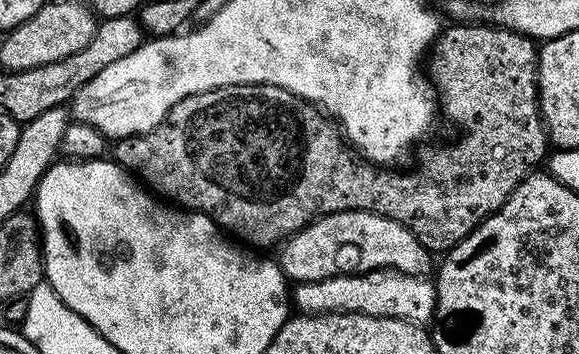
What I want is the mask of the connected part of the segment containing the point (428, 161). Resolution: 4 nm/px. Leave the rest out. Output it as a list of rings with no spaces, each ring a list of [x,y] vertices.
[[[455,22],[450,26],[452,28],[444,27],[440,31],[438,40],[430,49],[429,80],[437,93],[437,104],[442,115],[444,112],[463,133],[460,134],[456,144],[447,144],[444,148],[433,149],[420,162],[416,172],[395,172],[399,170],[392,170],[387,166],[376,166],[362,158],[357,158],[356,153],[345,143],[338,127],[314,104],[309,104],[289,90],[272,84],[234,84],[187,96],[181,102],[174,104],[167,117],[153,130],[143,132],[140,136],[118,137],[113,144],[113,159],[116,164],[138,177],[152,193],[158,194],[164,201],[183,210],[205,214],[212,222],[219,225],[224,233],[232,237],[240,236],[240,238],[235,238],[242,241],[244,245],[254,246],[256,249],[271,247],[274,249],[282,245],[284,240],[289,239],[295,232],[300,232],[316,217],[333,215],[334,212],[367,211],[392,219],[393,222],[399,222],[401,226],[407,227],[431,254],[436,254],[436,252],[446,254],[453,246],[457,246],[457,242],[464,240],[484,218],[503,205],[509,198],[509,194],[513,194],[515,187],[523,181],[524,176],[528,172],[536,171],[542,165],[539,163],[542,162],[543,155],[545,155],[545,160],[548,155],[547,148],[549,149],[547,129],[543,127],[543,117],[539,115],[539,49],[536,41],[530,36],[522,36],[520,32],[514,32],[508,28],[496,28],[486,22]]]

